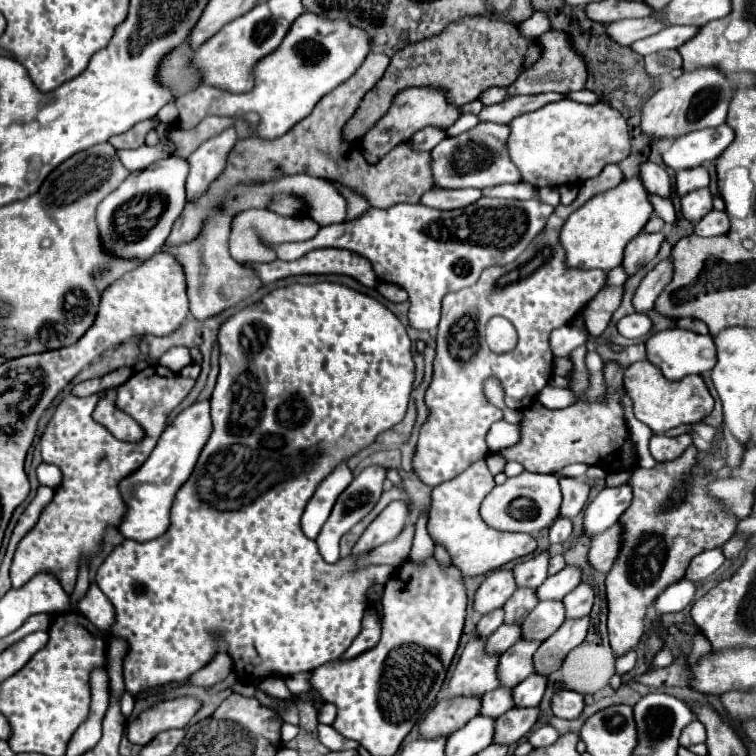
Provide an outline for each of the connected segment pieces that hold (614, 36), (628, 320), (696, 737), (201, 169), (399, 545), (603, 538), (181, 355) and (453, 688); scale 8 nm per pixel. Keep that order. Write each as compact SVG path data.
M644 17L644 19L628 19L628 21L610 23L610 25L606 25L606 33L614 43L630 45L638 39L658 33L662 27L664 25L656 25L656 21L648 21L648 17Z
M632 313L618 321L618 333L624 337L630 337L630 339L648 335L650 327L652 327L652 321L644 313Z
M692 721L680 737L682 747L690 747L690 745L696 745L696 743L704 743L704 741L706 741L706 729L700 721Z
M226 129L220 135L204 141L190 157L190 175L186 181L186 197L196 199L204 189L218 177L218 173L224 167L226 155L234 143L234 129Z
M408 525L394 541L384 543L372 551L370 557L360 559L360 565L364 563L404 563L408 559L408 551L412 547L412 537L414 537L414 527Z
M616 523L612 529L592 539L588 551L588 563L600 573L608 573L618 557L618 551L620 551L620 525Z
M172 347L158 359L158 363L168 367L168 369L172 369L174 373L178 373L182 367L192 363L192 357L190 357L188 347Z
M470 637L448 683L450 697L482 697L498 687L498 657L484 657L484 641Z

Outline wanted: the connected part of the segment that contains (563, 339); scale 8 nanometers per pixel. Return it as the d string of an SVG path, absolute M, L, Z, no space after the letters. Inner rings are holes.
M574 325L558 327L550 337L550 347L554 357L570 357L570 353L586 343L586 333Z

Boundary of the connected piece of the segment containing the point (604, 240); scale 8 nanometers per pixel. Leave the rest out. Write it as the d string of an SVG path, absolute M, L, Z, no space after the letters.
M638 177L624 179L616 189L600 193L574 211L560 231L560 243L566 251L566 265L580 269L610 271L622 263L624 247L644 229L652 215L652 205Z

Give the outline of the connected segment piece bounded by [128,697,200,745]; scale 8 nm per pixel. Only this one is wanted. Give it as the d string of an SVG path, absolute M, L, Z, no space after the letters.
M178 697L178 699L162 701L156 707L140 713L140 717L136 717L128 725L128 739L130 743L146 745L160 731L182 729L190 723L198 707L200 707L200 701L194 697Z

